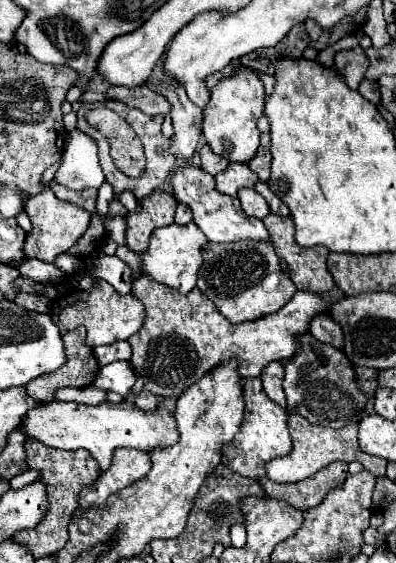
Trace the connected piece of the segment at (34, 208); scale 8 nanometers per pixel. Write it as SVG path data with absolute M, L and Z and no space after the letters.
M49 187L29 197L29 201L25 203L25 213L29 215L33 229L25 239L23 253L25 257L35 257L45 263L53 263L57 255L65 253L85 233L85 229L89 227L89 219L91 219L91 215L87 211L81 211L81 207L73 207L73 203L59 201Z

